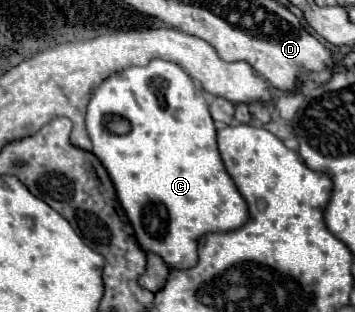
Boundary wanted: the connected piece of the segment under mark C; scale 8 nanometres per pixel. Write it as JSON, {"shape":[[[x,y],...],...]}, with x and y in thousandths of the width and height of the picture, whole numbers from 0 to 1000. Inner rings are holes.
{"shape":[[[434,192],[423,199],[417,212],[366,212],[332,237],[315,237],[310,250],[299,250],[299,263],[287,263],[287,276],[276,276],[276,288],[265,288],[259,301],[259,321],[248,333],[248,359],[242,359],[242,410],[248,410],[248,436],[259,449],[259,487],[282,506],[282,519],[293,526],[293,538],[304,545],[315,583],[321,583],[321,603],[327,603],[327,622],[332,622],[332,641],[383,744],[383,763],[394,776],[394,788],[439,821],[451,821],[468,853],[479,859],[507,859],[507,865],[530,865],[541,859],[552,840],[558,840],[558,763],[586,750],[586,744],[648,744],[648,737],[670,737],[693,705],[699,705],[699,660],[693,660],[693,641],[682,635],[682,622],[670,615],[659,577],[648,571],[648,558],[637,551],[631,538],[631,519],[620,506],[620,487],[614,487],[614,468],[608,468],[608,410],[603,410],[603,385],[586,359],[586,333],[569,308],[552,301],[552,276],[541,263],[541,250],[501,212],[501,205],[485,205],[485,199],[468,199],[468,192]],[[327,385],[349,385],[361,391],[361,423],[349,429],[327,429],[310,417],[310,397],[321,397]]]}

